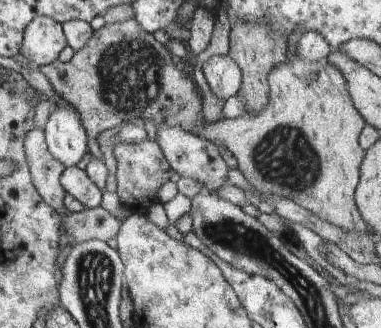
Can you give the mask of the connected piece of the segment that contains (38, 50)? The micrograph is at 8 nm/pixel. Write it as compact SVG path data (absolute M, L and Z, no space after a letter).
M36 17L31 20L23 32L19 57L24 57L36 66L44 66L58 60L60 53L67 44L67 38L63 31L63 24L50 17Z

